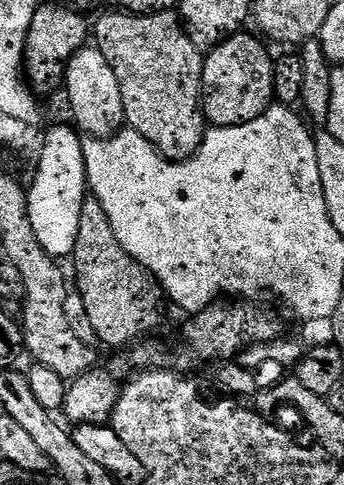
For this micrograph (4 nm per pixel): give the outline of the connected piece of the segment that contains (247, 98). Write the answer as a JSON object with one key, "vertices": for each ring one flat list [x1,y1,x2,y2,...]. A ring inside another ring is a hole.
{"vertices":[[240,31,219,46,212,48,204,58,204,73,201,75,202,111,206,122,213,127,238,127,261,116,274,102,274,58,268,49,255,37]]}

